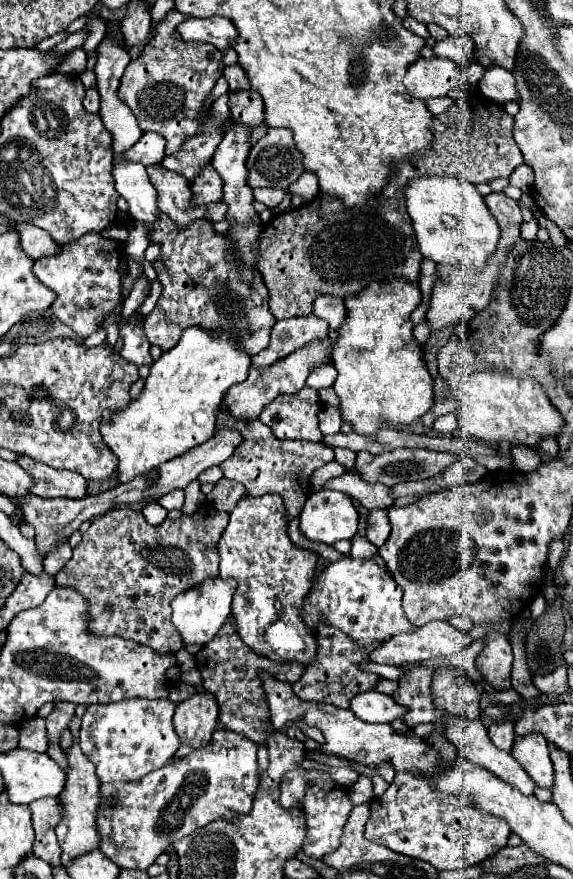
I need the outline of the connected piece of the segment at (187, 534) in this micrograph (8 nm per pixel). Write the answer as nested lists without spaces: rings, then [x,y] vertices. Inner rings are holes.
[[[200,506],[194,514],[190,516],[182,516],[178,520],[172,520],[172,518],[166,518],[162,524],[158,526],[152,526],[146,522],[146,518],[142,516],[142,512],[136,512],[132,508],[114,508],[110,512],[106,512],[104,516],[98,516],[94,518],[94,522],[90,524],[90,528],[82,534],[82,542],[74,548],[74,554],[72,554],[72,560],[64,566],[64,570],[54,578],[56,580],[56,586],[74,586],[78,592],[82,592],[88,600],[90,600],[90,630],[96,632],[96,634],[102,634],[102,636],[122,636],[122,638],[128,638],[128,640],[134,640],[134,642],[140,642],[140,644],[146,644],[150,646],[152,650],[160,652],[160,654],[175,653],[182,642],[176,628],[171,622],[171,601],[180,594],[180,592],[186,592],[188,588],[194,588],[196,584],[202,584],[204,580],[208,578],[216,578],[218,576],[218,552],[216,552],[216,544],[224,532],[228,524],[228,512],[218,512],[216,508],[212,506]]]

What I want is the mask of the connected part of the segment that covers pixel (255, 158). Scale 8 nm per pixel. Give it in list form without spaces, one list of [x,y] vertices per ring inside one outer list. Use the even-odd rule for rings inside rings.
[[[268,128],[266,136],[250,148],[246,164],[252,188],[286,188],[304,172],[300,150],[288,128]]]

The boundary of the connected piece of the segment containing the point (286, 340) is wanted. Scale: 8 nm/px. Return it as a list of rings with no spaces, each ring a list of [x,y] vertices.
[[[316,316],[278,320],[272,328],[268,348],[252,358],[252,368],[268,368],[276,360],[282,360],[284,356],[300,350],[304,344],[326,338],[328,338],[328,324]]]

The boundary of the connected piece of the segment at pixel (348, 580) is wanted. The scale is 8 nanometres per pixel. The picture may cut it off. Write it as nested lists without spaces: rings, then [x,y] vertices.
[[[342,558],[338,562],[332,562],[324,568],[322,574],[314,578],[314,586],[304,602],[304,622],[314,628],[320,620],[330,622],[332,626],[346,632],[350,638],[358,640],[360,644],[370,644],[374,640],[388,640],[394,634],[410,632],[414,626],[408,622],[408,618],[402,612],[402,588],[394,582],[394,578],[380,566],[376,566],[372,560],[354,560],[354,558]]]

